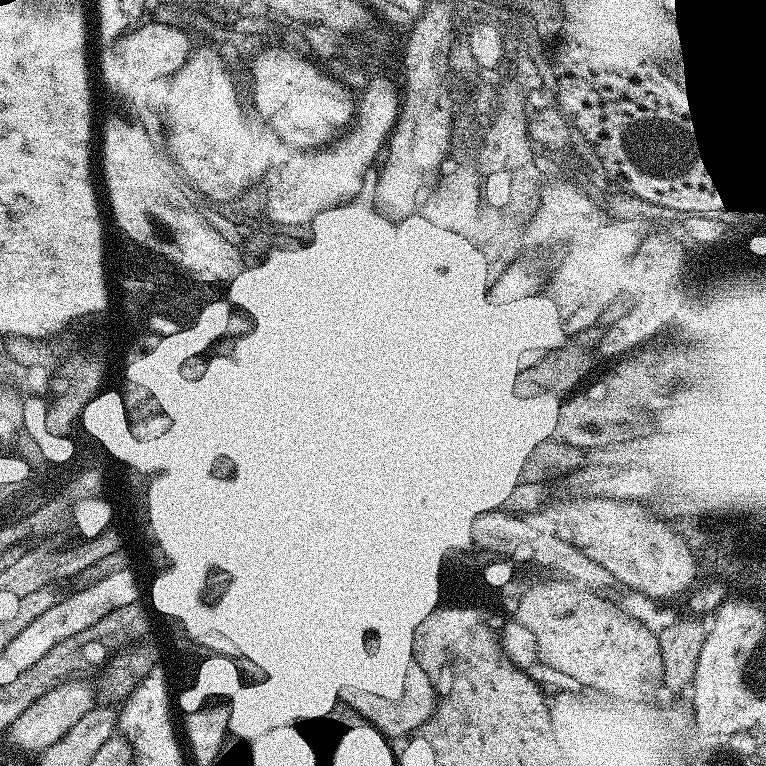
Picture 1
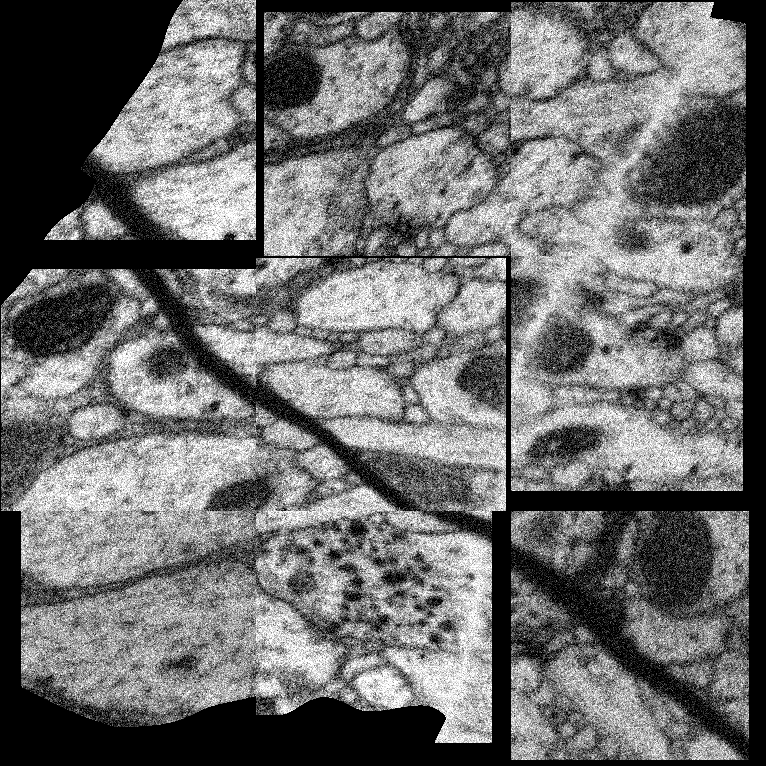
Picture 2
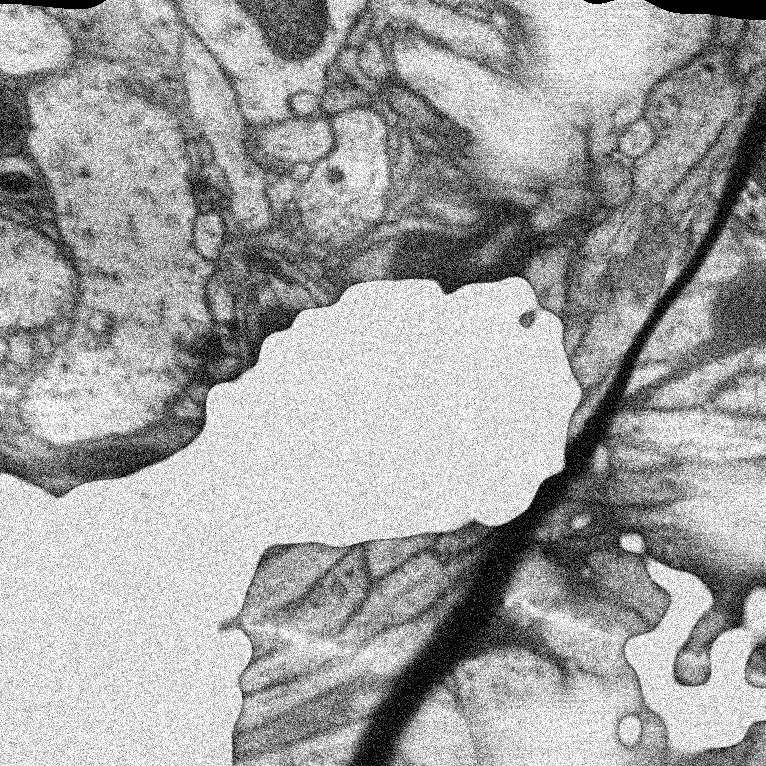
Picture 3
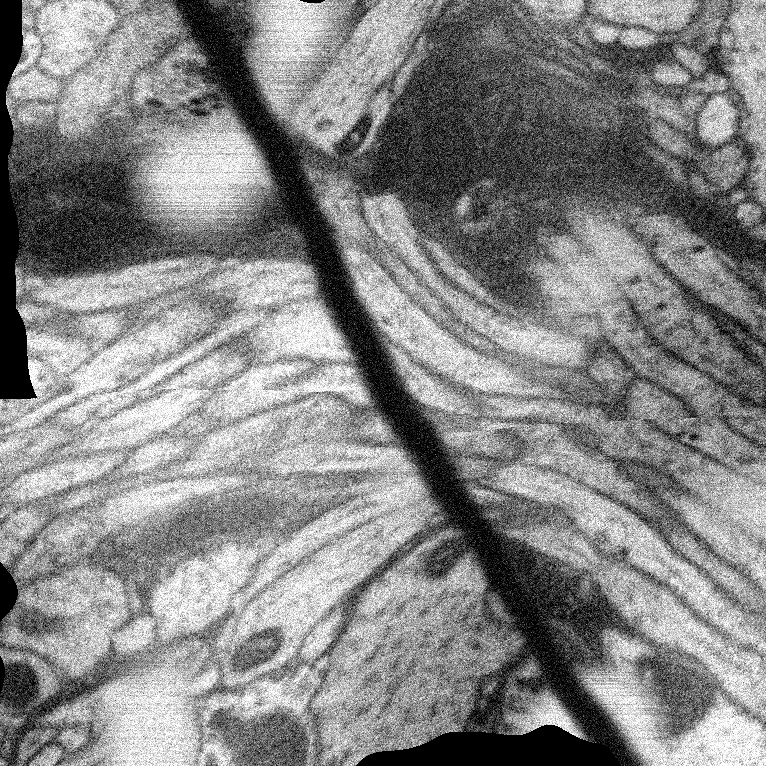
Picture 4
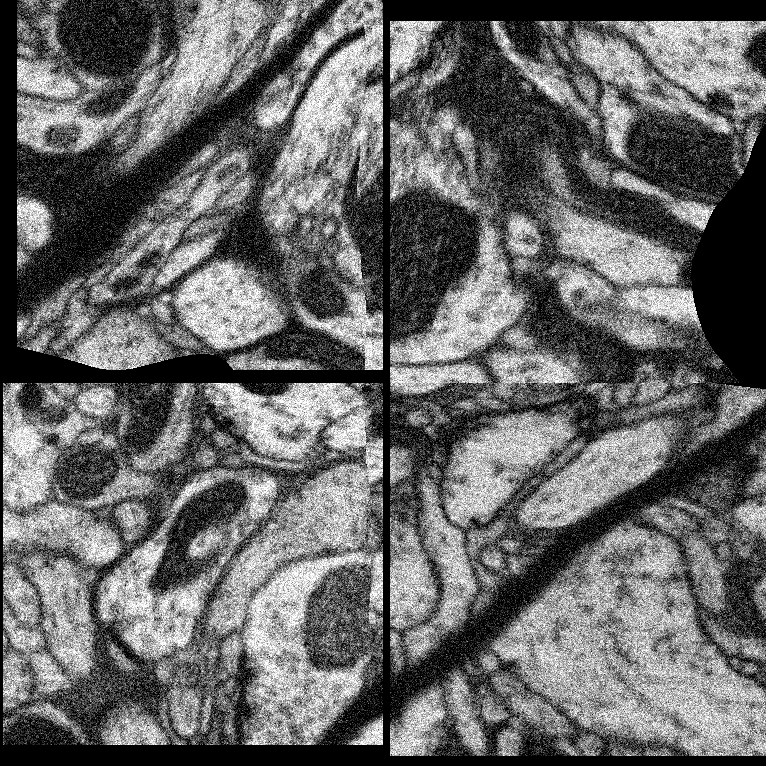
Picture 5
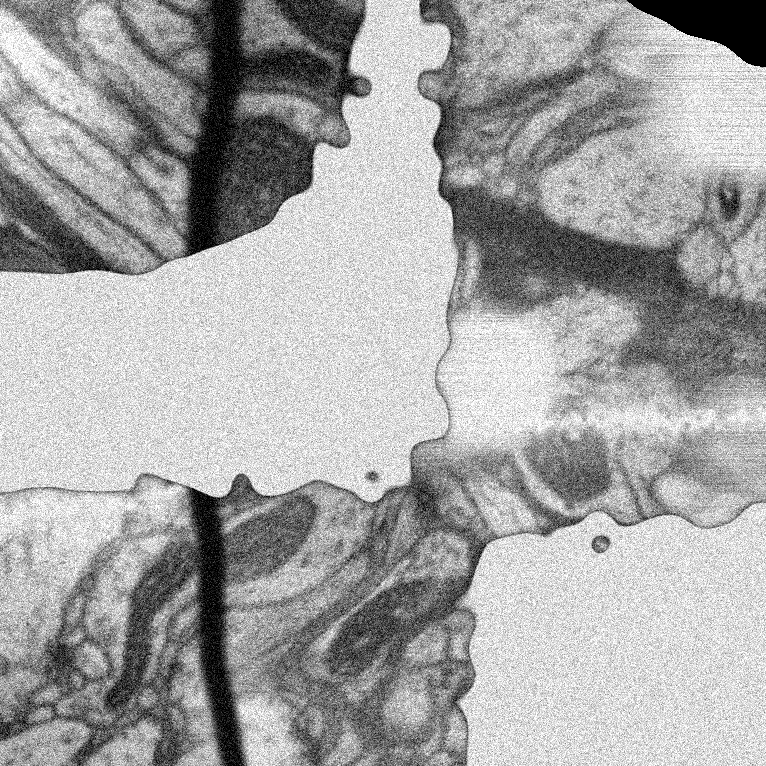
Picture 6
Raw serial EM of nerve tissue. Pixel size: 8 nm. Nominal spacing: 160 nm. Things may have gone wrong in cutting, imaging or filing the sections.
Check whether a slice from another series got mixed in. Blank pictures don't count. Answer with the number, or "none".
2

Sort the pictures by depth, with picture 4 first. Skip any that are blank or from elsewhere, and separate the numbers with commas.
4, 3, 1, 6, 5

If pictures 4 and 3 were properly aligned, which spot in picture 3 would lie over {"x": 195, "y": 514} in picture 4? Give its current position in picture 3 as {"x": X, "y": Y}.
{"x": 692, "y": 558}

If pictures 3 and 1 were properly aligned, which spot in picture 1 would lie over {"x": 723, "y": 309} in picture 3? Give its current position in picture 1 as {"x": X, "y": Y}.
{"x": 664, "y": 273}

